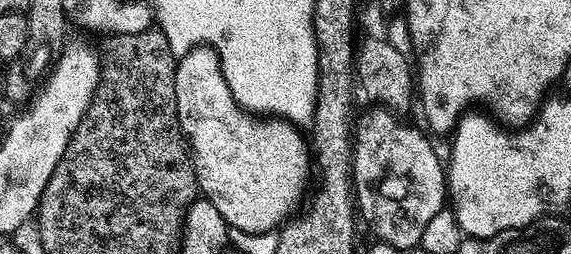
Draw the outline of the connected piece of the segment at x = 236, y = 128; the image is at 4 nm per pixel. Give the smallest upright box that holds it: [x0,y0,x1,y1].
[174,51,310,235]

